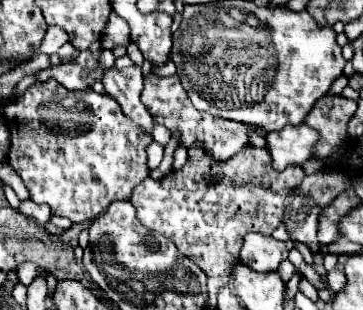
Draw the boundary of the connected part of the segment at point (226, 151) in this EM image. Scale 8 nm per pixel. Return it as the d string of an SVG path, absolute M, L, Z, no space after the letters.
M148 75L148 77L144 77L142 103L146 105L146 109L156 109L154 111L156 123L166 125L170 131L180 135L182 147L190 149L194 145L200 145L204 151L208 151L212 155L212 159L216 163L232 159L242 147L250 145L250 131L258 131L258 127L254 127L254 125L246 125L246 123L238 123L238 121L230 121L230 119L218 119L218 117L212 117L210 113L194 109L186 91L180 85L178 75L172 75L172 77Z

